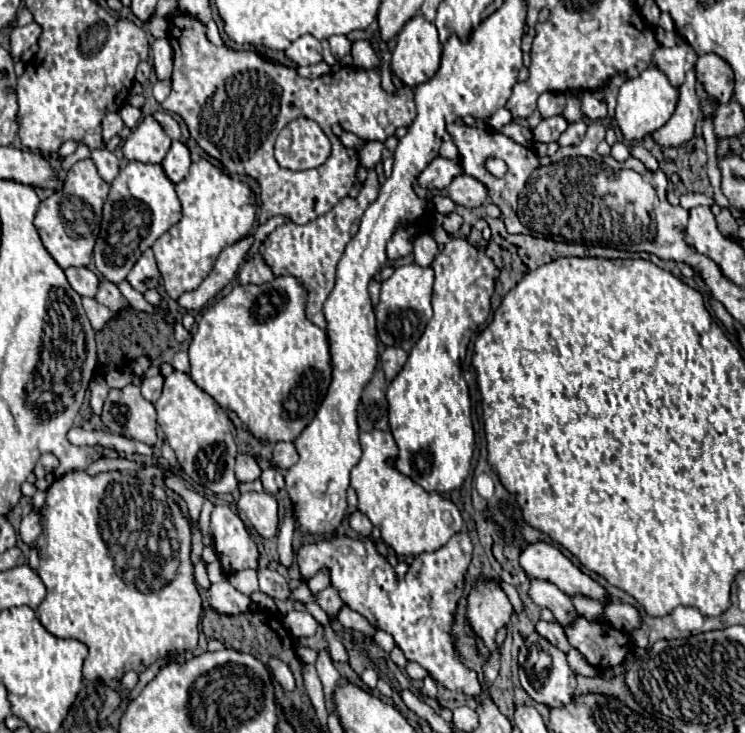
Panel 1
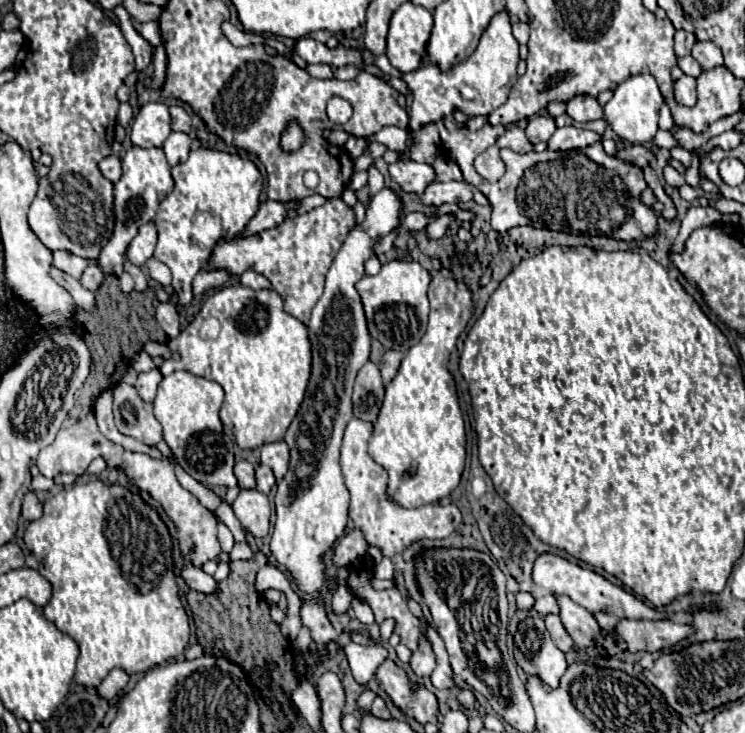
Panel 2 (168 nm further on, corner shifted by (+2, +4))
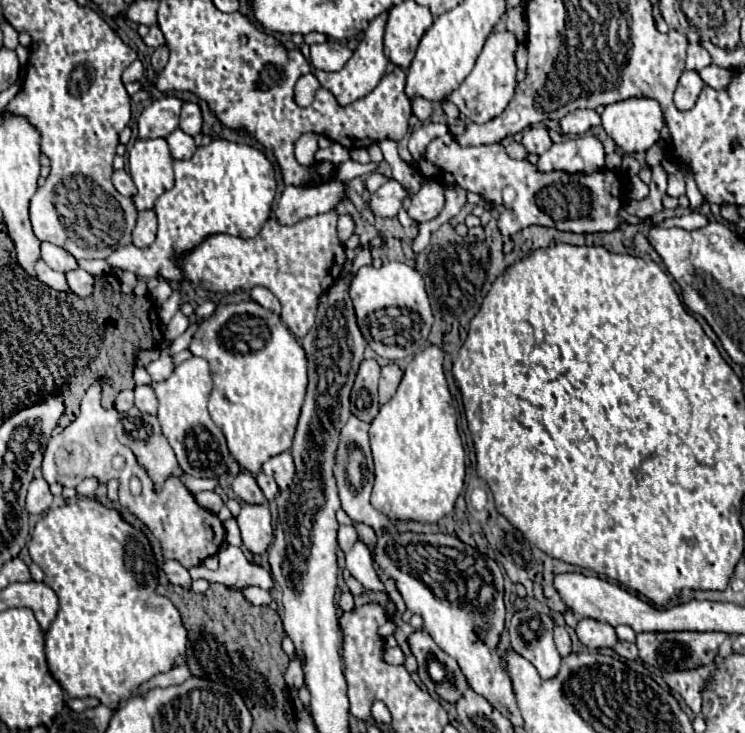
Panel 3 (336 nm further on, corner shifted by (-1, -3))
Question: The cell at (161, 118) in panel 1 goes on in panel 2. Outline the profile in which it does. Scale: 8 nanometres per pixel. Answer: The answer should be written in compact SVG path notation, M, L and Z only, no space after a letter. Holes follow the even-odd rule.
M170 106L170 116L172 116L172 130L190 132L192 118L190 118L190 114L182 106Z

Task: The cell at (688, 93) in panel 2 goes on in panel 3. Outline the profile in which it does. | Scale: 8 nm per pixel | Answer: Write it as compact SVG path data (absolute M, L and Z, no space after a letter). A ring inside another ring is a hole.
M683 71L675 91L675 105L681 111L689 111L697 103L701 87L703 87L703 81L697 71Z

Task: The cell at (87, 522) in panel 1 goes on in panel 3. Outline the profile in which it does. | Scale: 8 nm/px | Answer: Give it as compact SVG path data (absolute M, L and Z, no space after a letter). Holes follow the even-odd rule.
M79 497L75 503L49 509L37 521L27 549L45 573L43 583L59 597L57 617L45 633L45 653L53 677L69 697L97 697L113 709L119 701L131 697L143 681L185 663L187 629L175 605L155 593L159 567L153 547L145 533L127 523L117 509L89 497Z

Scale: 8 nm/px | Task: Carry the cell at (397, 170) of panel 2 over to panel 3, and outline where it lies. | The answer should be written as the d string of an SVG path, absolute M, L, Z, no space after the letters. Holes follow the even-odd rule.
M389 179L371 195L369 209L379 217L395 217L397 211L403 207L403 199L409 195L411 195L409 189L405 189L399 181Z

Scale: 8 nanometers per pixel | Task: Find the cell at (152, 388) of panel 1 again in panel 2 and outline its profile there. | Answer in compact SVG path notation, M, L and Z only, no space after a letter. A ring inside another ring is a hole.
M158 368L150 370L150 372L142 372L138 374L138 380L134 384L134 388L138 390L138 396L144 400L144 402L154 402L156 398L156 388L160 384L163 376L160 374Z

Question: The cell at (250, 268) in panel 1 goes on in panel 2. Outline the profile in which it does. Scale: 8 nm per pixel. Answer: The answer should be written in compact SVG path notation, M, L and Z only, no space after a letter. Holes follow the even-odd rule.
M246 270L246 272L240 276L240 282L242 282L244 286L252 288L252 290L270 288L270 282L268 282L262 274L258 274L258 272L254 272L254 270Z

